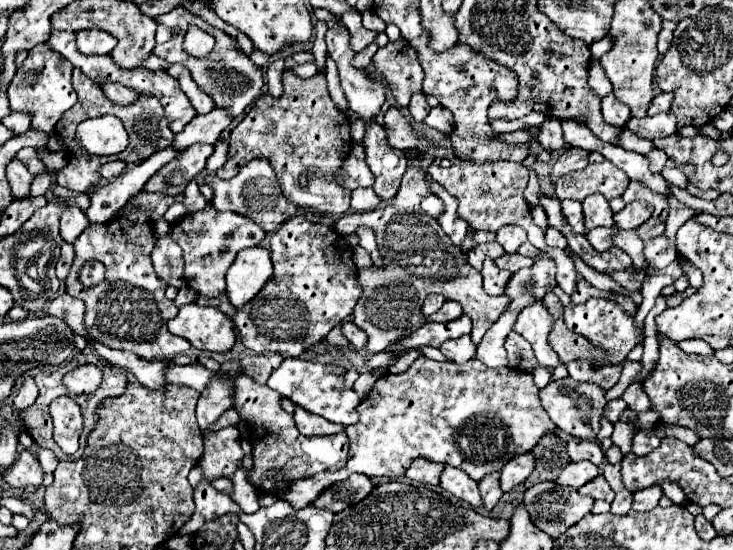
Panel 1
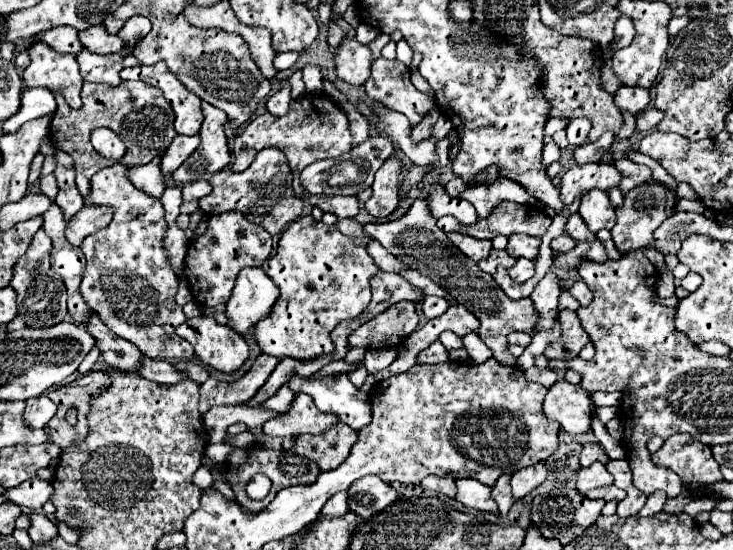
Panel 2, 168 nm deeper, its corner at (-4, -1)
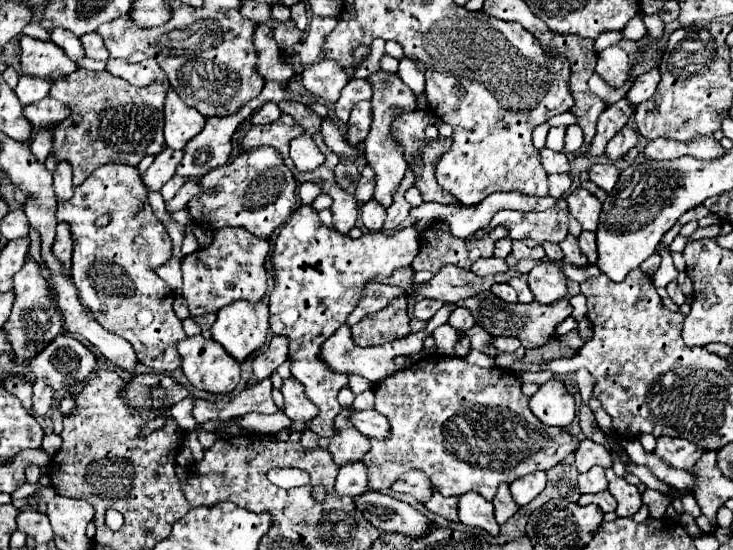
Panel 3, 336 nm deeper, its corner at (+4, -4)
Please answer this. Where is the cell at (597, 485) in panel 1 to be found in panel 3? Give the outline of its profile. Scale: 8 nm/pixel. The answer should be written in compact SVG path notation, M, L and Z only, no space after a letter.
M598 492L598 494L582 494L578 500L580 506L596 504L602 508L602 512L614 512L616 510L616 500L610 492Z

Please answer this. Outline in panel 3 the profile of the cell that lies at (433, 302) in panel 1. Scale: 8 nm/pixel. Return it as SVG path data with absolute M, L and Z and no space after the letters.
M424 298L424 300L418 300L418 302L416 302L416 306L414 306L414 316L416 316L418 320L430 320L440 308L442 308L442 306L440 306L440 300L428 300L428 298Z

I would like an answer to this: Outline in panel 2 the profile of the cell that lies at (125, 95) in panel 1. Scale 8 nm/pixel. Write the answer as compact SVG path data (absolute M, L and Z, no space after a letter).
M124 45L120 53L114 55L96 55L84 49L76 59L80 63L80 73L84 81L90 83L106 83L106 85L120 85L120 69L124 67L122 61L132 53L130 45Z

